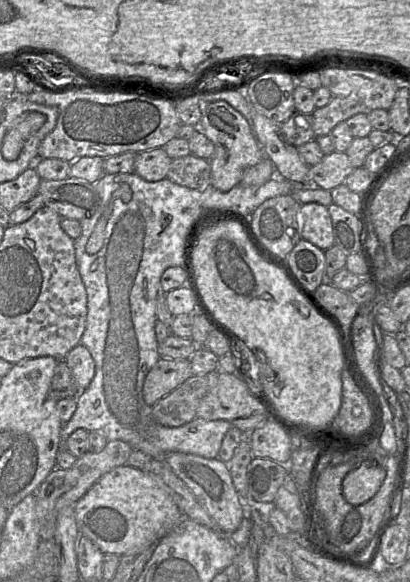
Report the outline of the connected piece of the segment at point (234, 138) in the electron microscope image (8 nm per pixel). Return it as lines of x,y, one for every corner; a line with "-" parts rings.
226,101
210,103
202,114
198,128
215,146
208,161
211,165
211,185
219,191
231,190
240,183
245,169
258,164
265,157
246,118

